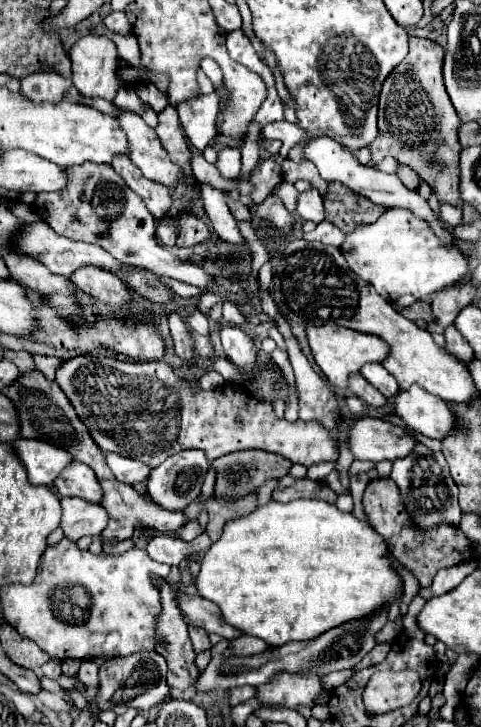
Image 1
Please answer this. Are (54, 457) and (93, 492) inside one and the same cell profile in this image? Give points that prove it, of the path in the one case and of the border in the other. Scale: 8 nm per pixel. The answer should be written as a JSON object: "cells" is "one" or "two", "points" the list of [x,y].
{"cells":"two","points":[[52,487],[60,473],[65,468],[69,468],[75,460]]}

